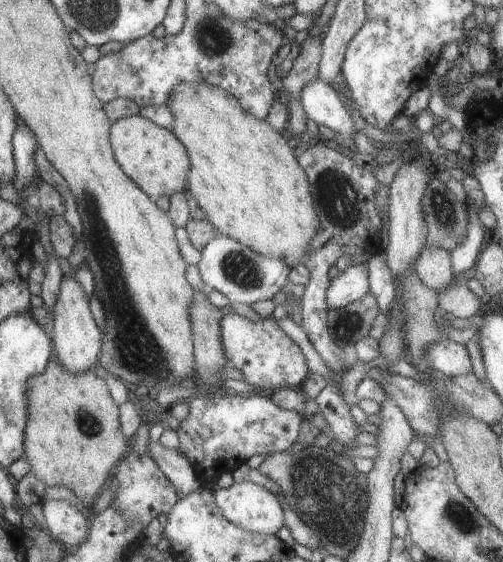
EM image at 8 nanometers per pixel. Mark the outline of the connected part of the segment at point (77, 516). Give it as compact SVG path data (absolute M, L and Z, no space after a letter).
M47 499L42 505L43 527L62 545L81 545L90 537L90 522L81 511L66 500Z

